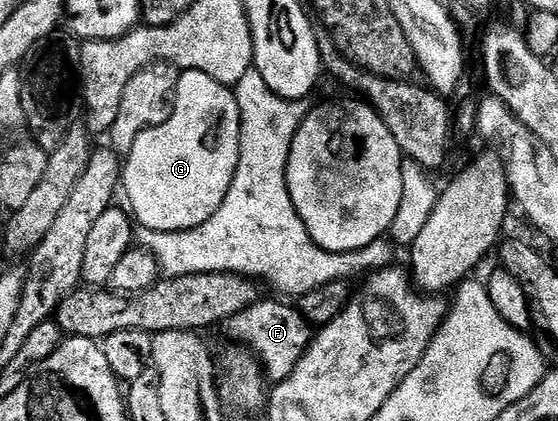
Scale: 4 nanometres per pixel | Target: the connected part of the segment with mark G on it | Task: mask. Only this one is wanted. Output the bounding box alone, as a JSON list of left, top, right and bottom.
[122,71,240,232]

